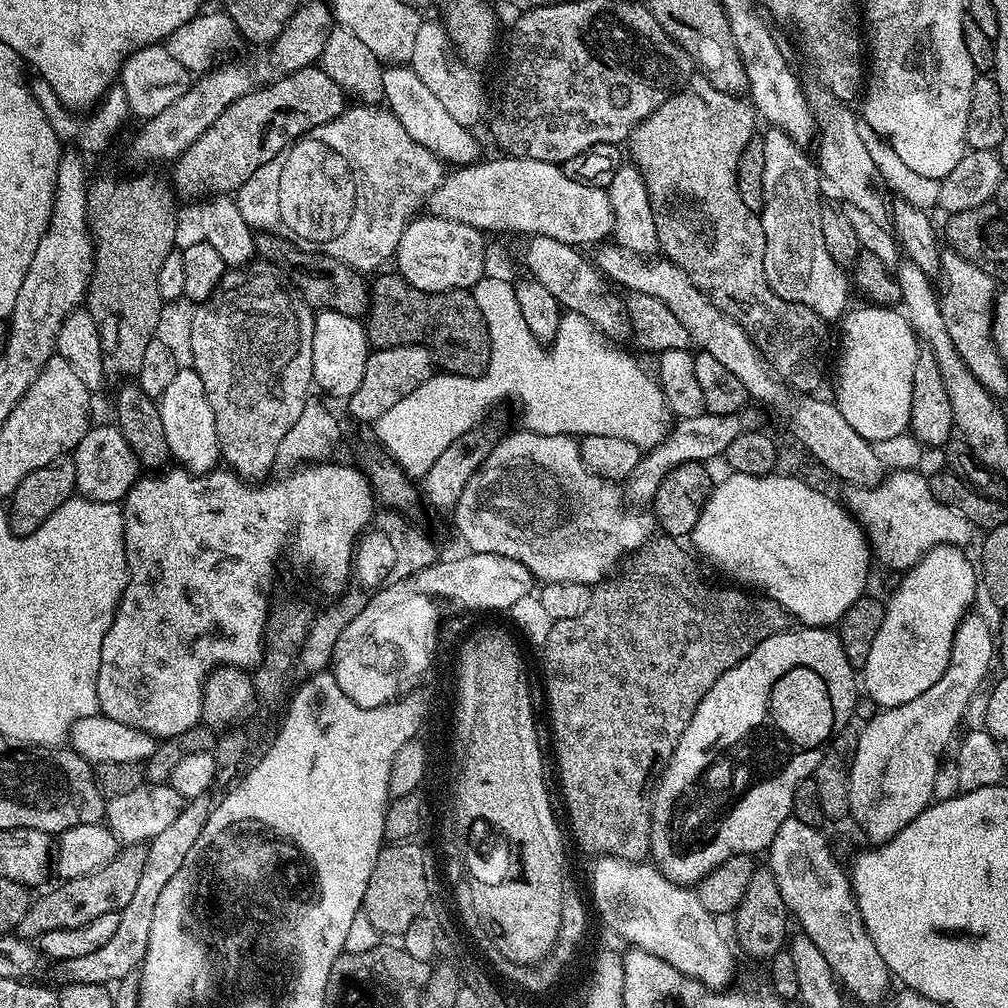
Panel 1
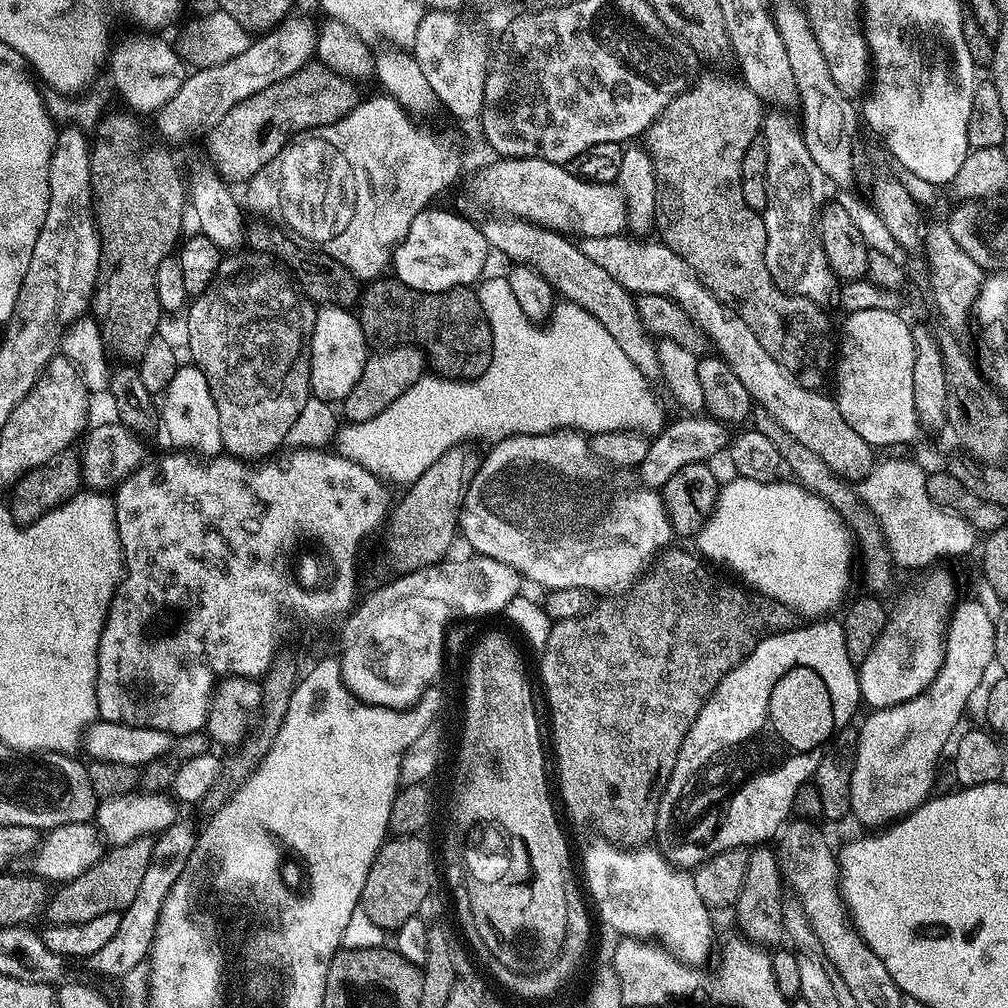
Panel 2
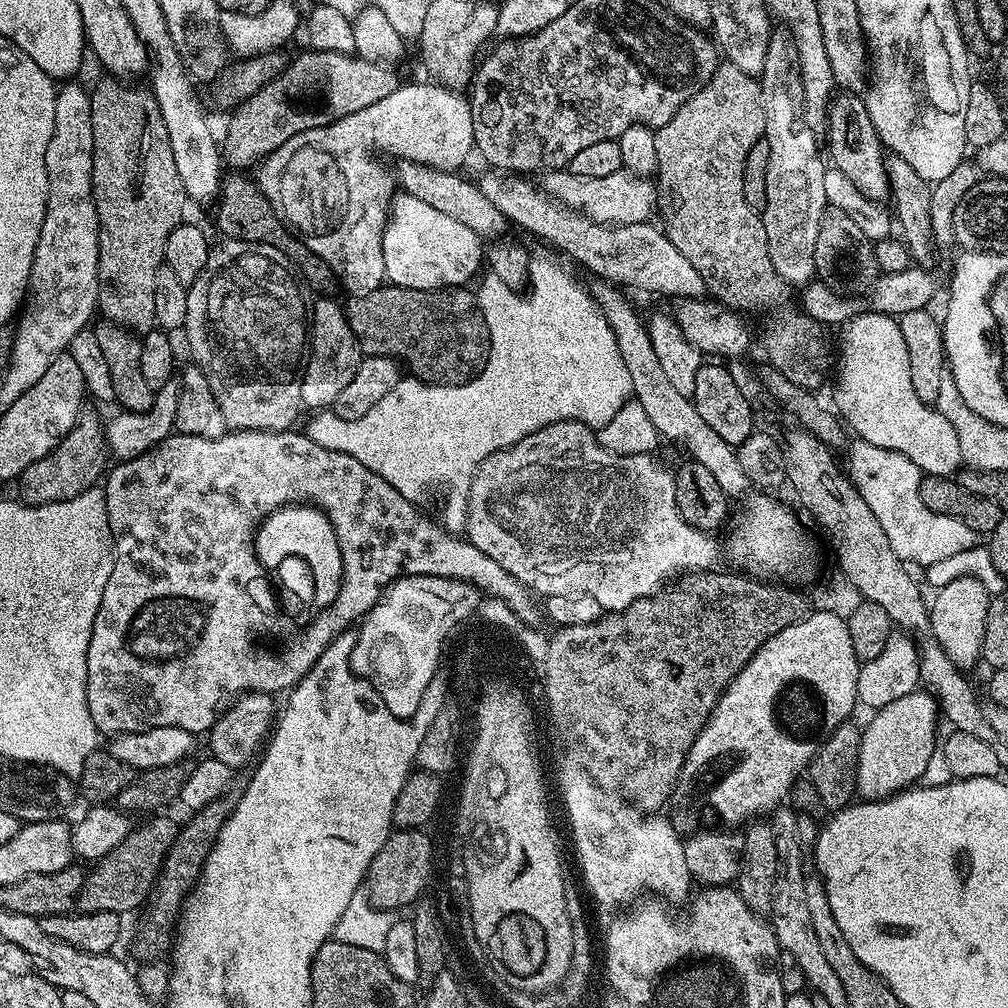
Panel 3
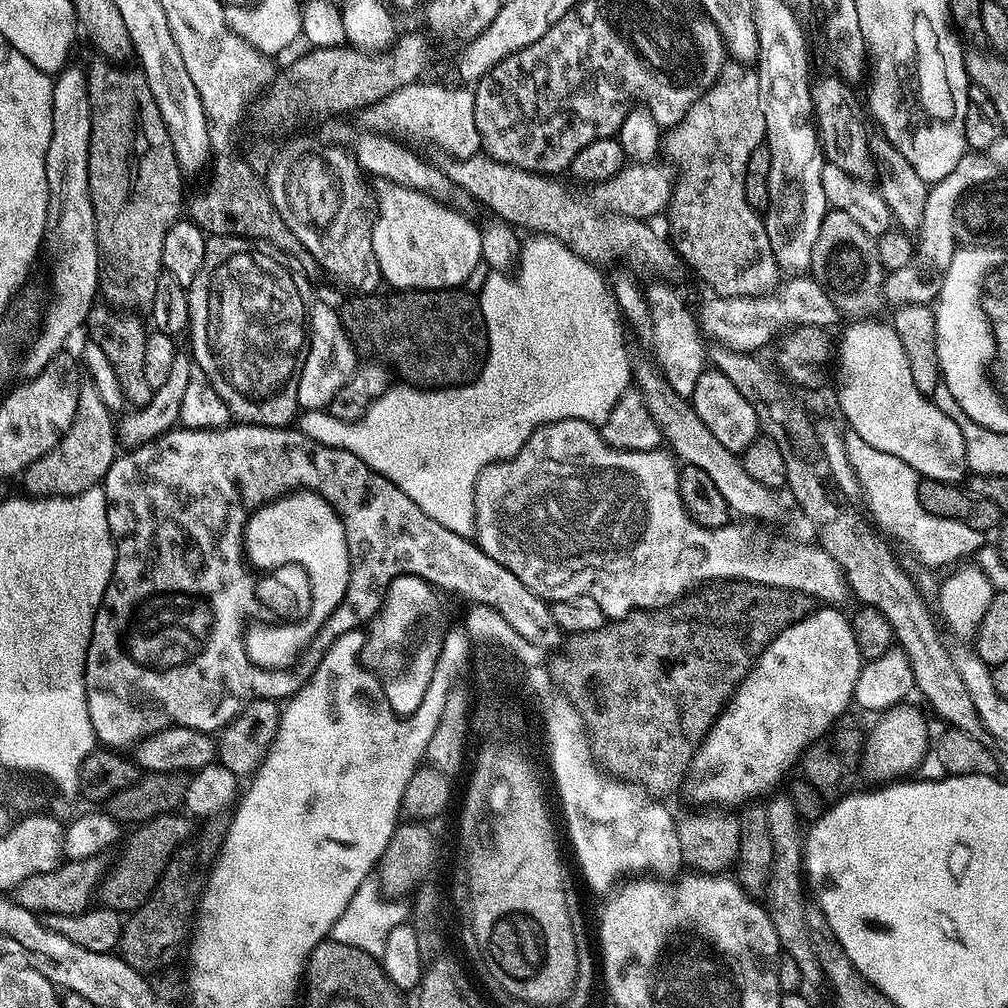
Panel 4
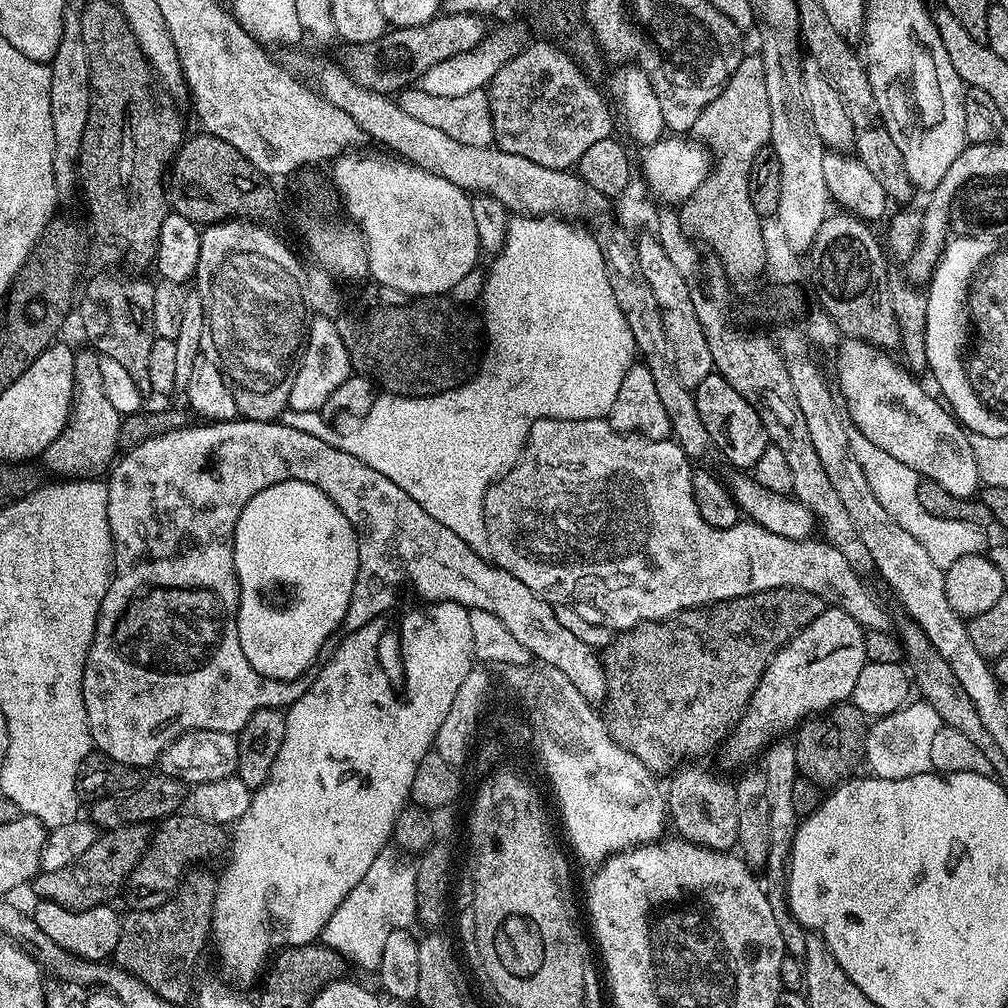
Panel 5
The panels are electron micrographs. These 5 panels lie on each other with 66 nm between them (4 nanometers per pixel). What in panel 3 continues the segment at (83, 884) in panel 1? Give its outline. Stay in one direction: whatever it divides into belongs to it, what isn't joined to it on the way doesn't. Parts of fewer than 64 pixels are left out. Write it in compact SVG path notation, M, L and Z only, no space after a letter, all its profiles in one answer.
M156 814L145 819L148 821L141 828L133 827L124 841L95 861L93 868L96 869L89 871L84 878L78 901L79 911L127 914L149 899L178 831L178 824L164 815L168 814Z

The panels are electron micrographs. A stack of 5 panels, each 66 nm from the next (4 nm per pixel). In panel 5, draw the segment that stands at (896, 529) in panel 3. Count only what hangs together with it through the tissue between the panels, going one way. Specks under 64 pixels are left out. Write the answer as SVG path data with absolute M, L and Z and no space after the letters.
M855 426L849 427L848 437L850 438L850 450L862 466L862 474L866 474L866 482L870 482L870 490L874 490L874 498L882 502L886 514L902 526L902 530L909 532L913 538L918 538L926 549L926 554L934 558L934 566L947 569L958 561L958 558L965 558L967 555L981 554L989 547L989 533L978 526L970 526L970 522L950 522L950 518L934 518L918 502L918 482L922 478L906 462L898 462L898 458L890 458L886 450L870 442L866 434L862 434Z

